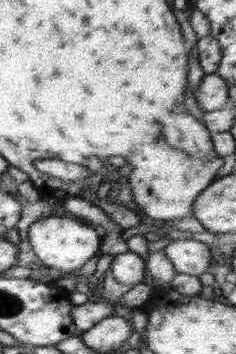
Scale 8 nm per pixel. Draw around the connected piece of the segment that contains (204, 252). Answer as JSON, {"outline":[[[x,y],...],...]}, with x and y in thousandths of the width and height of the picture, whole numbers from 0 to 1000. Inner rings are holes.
{"outline":[[[801,667],[750,669],[729,686],[708,689],[695,709],[754,774],[847,782],[894,760],[898,715],[881,692]]]}

